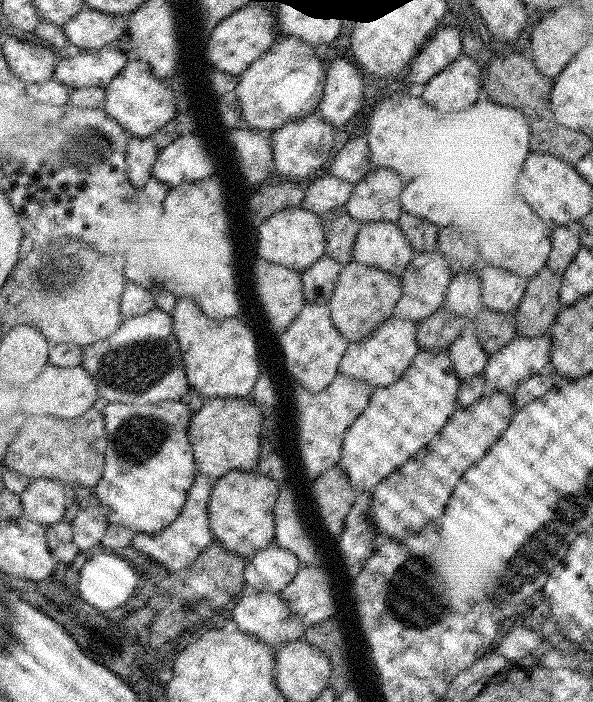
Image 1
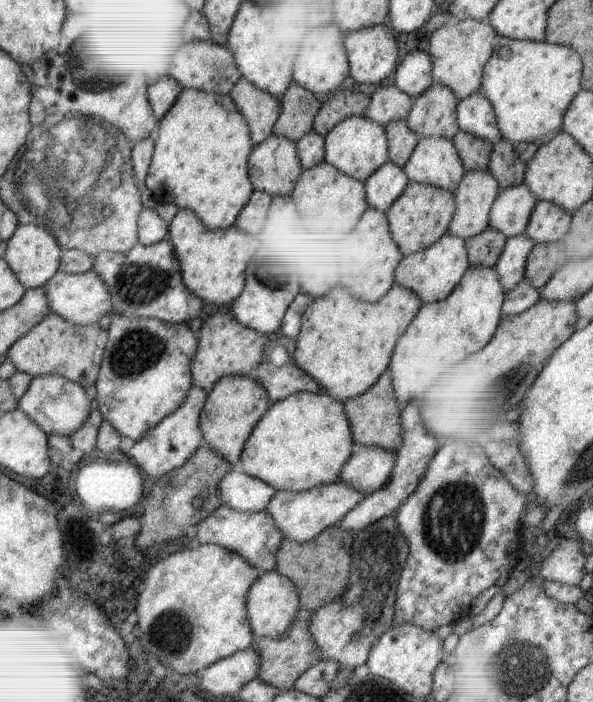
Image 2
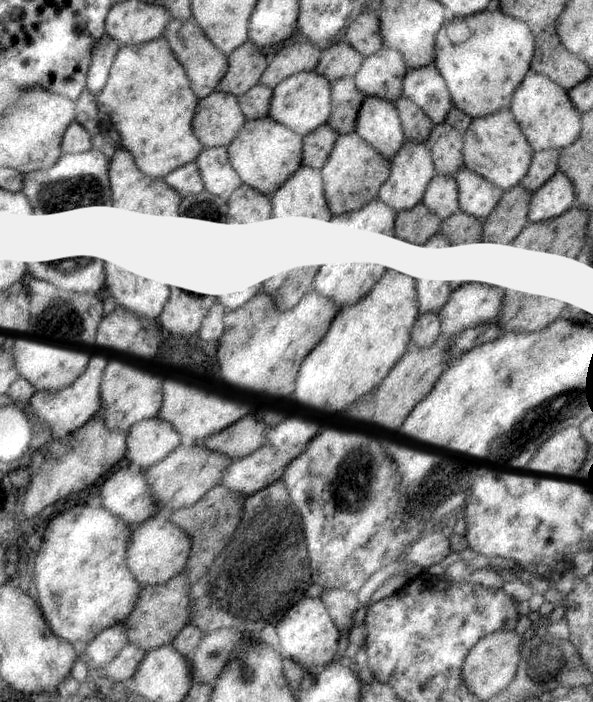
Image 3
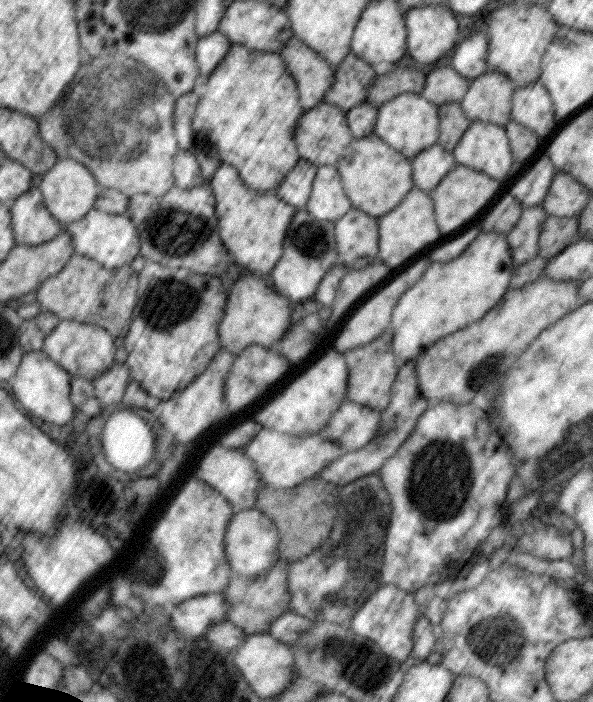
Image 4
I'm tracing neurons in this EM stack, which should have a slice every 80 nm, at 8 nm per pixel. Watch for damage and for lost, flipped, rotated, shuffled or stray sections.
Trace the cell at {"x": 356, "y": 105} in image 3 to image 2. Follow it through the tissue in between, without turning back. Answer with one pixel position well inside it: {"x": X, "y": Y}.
{"x": 401, "y": 141}

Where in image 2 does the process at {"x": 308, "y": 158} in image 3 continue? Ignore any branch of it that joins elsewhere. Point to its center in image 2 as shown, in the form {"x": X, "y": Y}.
{"x": 382, "y": 188}

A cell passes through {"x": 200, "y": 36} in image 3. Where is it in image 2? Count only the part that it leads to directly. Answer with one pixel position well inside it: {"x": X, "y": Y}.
{"x": 261, "y": 110}

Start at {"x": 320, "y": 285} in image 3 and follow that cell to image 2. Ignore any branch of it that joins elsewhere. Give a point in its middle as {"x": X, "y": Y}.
{"x": 433, "y": 273}

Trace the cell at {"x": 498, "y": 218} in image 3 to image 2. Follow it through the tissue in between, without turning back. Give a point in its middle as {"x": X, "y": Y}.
{"x": 586, "y": 229}

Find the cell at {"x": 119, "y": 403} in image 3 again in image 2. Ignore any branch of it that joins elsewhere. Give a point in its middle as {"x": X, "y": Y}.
{"x": 233, "y": 406}

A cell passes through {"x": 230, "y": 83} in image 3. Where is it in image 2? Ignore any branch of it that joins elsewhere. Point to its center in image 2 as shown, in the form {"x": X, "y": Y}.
{"x": 298, "y": 105}

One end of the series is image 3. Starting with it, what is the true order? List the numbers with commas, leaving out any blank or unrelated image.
3, 1, 4, 2

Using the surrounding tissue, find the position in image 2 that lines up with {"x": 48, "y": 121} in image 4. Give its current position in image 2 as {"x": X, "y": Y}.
{"x": 8, "y": 190}

